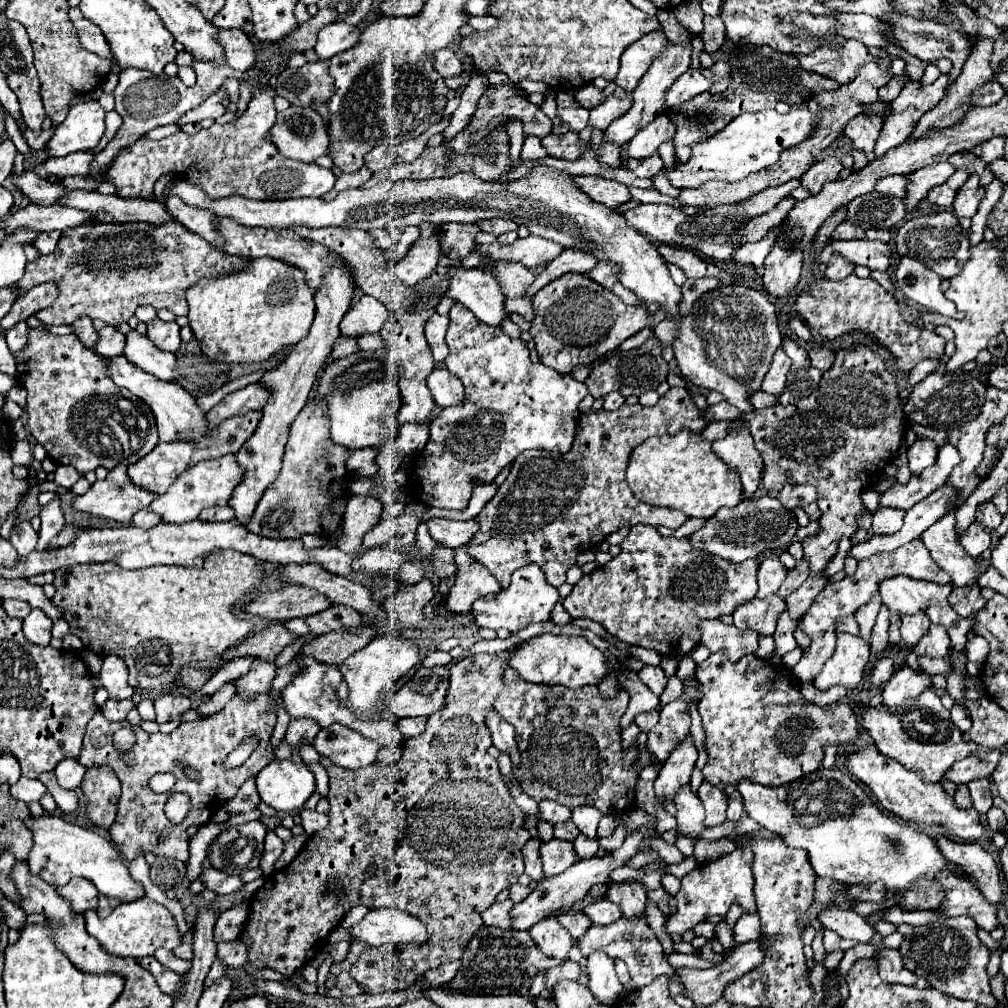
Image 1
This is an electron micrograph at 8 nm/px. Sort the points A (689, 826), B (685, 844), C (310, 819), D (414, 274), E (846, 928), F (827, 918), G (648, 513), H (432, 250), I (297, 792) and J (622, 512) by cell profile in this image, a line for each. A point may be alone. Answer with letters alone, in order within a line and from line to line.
A
B
C
D H
E F
G J
I

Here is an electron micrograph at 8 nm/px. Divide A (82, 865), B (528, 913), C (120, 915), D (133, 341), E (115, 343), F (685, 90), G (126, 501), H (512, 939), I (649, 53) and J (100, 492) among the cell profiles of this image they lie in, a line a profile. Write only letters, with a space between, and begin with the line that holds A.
A
B
C
D
E
F
G J
H
I

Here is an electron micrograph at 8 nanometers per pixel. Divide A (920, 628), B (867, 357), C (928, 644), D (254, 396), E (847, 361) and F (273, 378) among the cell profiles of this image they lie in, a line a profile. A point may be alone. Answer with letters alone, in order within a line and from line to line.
A
B E
C
D
F

